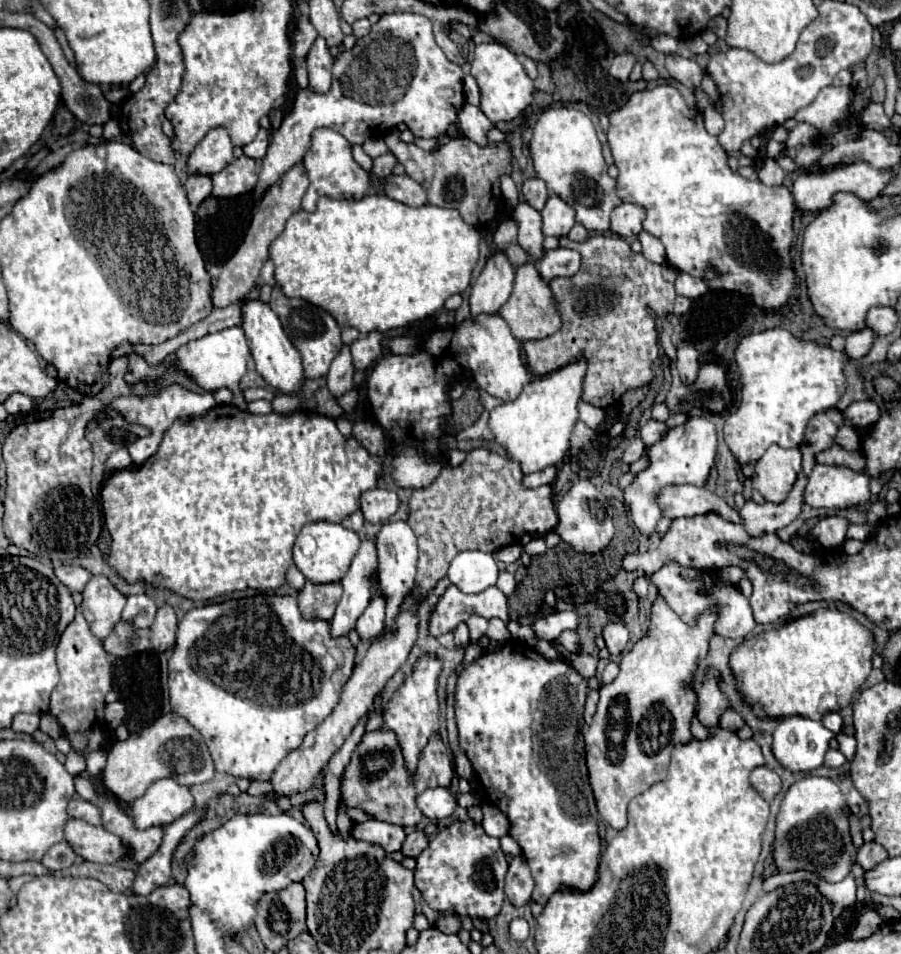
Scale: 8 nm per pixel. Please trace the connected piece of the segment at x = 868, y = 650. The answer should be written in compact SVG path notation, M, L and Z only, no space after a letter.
M819 609L811 615L793 619L779 629L763 631L755 637L745 639L731 653L729 667L737 681L739 693L743 693L747 705L759 719L783 719L791 715L821 719L827 711L841 711L843 707L847 707L853 695L861 689L871 671L873 643L873 633L847 613Z

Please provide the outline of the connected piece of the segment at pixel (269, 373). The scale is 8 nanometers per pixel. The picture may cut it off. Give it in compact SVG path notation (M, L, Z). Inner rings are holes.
M247 299L243 301L243 315L241 315L241 329L247 337L247 343L251 347L251 355L255 359L255 367L257 373L267 381L267 385L283 391L283 393L297 393L301 389L303 383L303 365L301 365L301 357L297 353L297 349L291 345L291 341L287 339L279 317L275 315L275 311L263 303L261 299Z

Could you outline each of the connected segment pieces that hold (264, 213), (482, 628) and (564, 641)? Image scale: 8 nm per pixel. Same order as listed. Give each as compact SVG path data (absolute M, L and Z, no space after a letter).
M297 163L295 167L291 167L277 185L273 185L267 193L267 197L257 205L253 219L249 223L247 235L243 239L243 243L239 245L239 249L233 253L233 257L223 265L223 271L219 275L217 287L213 289L213 307L227 307L231 303L237 303L239 299L243 299L259 281L259 271L265 263L265 259L269 257L269 245L271 241L283 231L287 219L301 209L301 199L305 195L309 187L309 179L305 173L305 167L301 163Z
M471 615L471 617L467 619L469 631L471 631L471 643L477 643L479 637L485 635L485 631L487 631L487 623L489 623L489 621L487 621L485 617L481 617L481 615Z
M561 631L557 641L559 641L559 645L563 645L565 651L573 651L573 653L577 653L579 645L581 645L577 631Z

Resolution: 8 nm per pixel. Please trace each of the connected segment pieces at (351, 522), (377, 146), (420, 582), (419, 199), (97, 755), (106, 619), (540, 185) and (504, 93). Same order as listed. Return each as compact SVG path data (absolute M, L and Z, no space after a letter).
M355 511L353 515L349 515L347 519L343 519L343 527L347 527L347 529L351 529L351 531L355 531L355 533L359 533L361 529L363 529L363 523L365 523L365 519L363 519L363 513L361 511Z
M367 139L367 141L363 143L363 149L365 149L365 153L367 153L371 159L375 159L375 157L379 157L379 155L385 153L385 141L383 141L383 139Z
M475 449L467 453L459 467L443 467L429 487L413 491L407 523L419 541L415 577L419 595L431 591L445 577L451 559L465 549L493 553L505 545L519 543L525 533L547 535L557 527L551 485L525 489L521 479L523 471L511 459L487 449Z
M389 175L385 179L385 191L387 191L387 197L411 207L427 205L427 191L423 191L423 187L407 175L401 175L401 177Z
M93 751L87 755L87 773L91 779L95 779L103 771L105 761L107 761L107 755L103 751Z
M95 575L87 583L83 591L83 617L99 641L111 633L115 623L119 623L125 601L125 595L121 595L103 575Z
M533 177L533 179L527 179L527 181L523 183L523 197L525 197L525 201L527 201L533 209L541 211L541 209L545 207L547 199L549 199L549 189L547 189L545 181Z
M497 43L477 45L473 51L471 75L477 79L477 85L481 91L481 109L493 123L515 119L533 101L533 89L535 89L533 81L523 71L515 53L511 53L503 45L497 45Z

